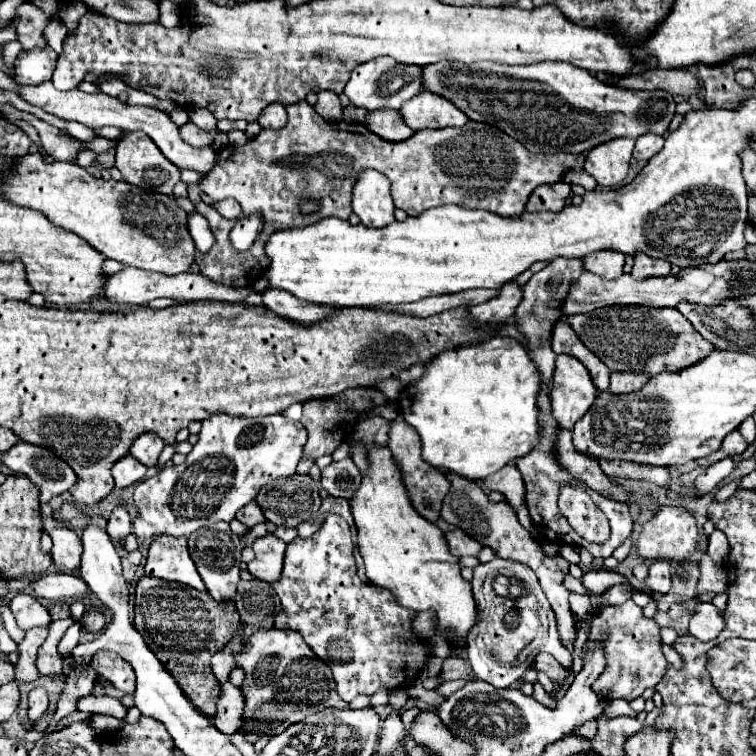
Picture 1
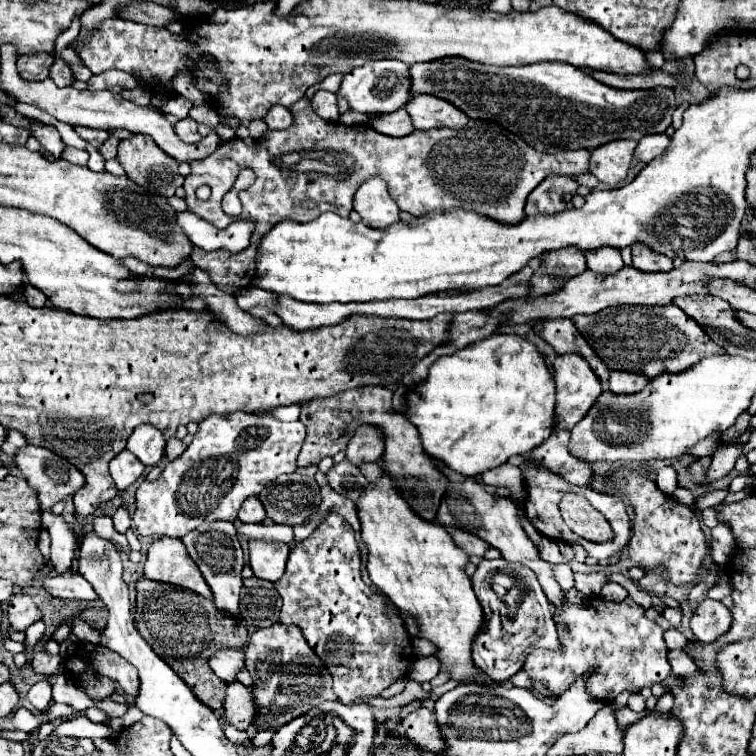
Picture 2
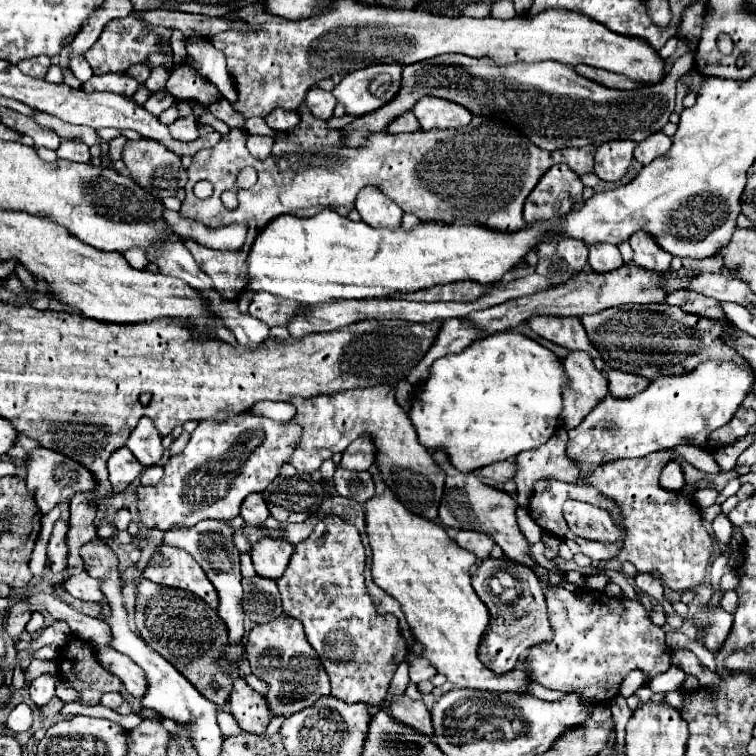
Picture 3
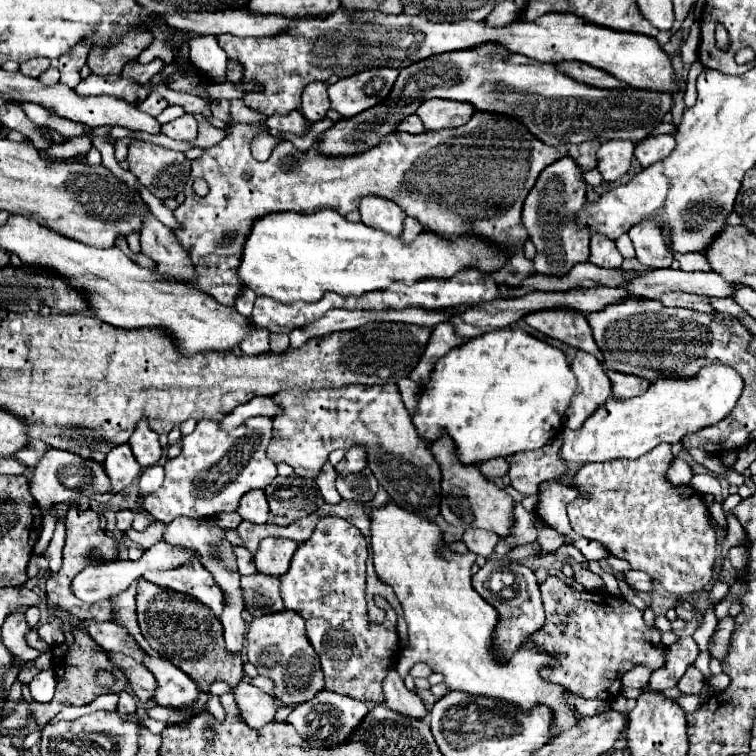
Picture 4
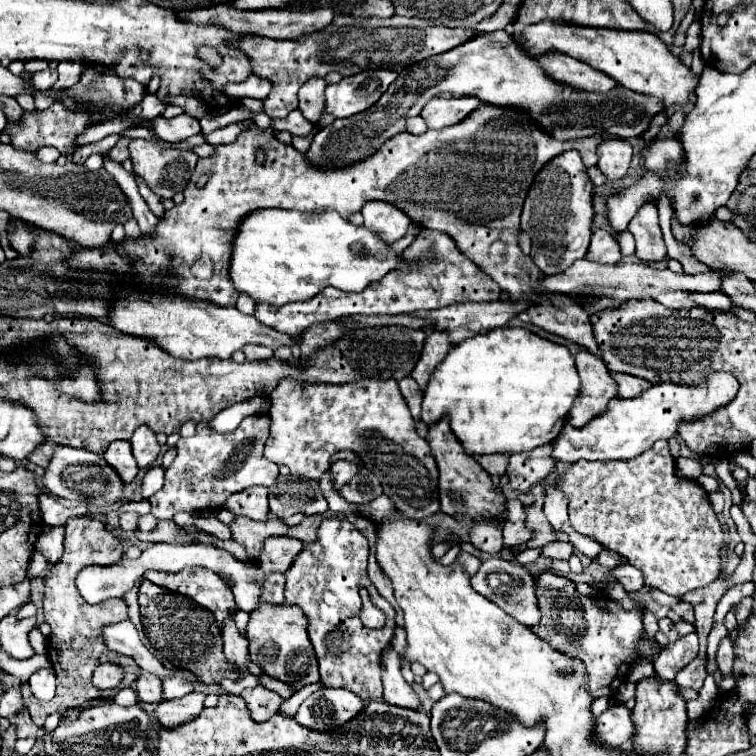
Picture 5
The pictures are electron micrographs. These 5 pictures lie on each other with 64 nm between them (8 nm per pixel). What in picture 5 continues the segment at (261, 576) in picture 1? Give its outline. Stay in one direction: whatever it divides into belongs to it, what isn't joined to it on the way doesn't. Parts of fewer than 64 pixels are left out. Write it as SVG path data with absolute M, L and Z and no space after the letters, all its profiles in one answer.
M266 538L264 548L256 558L256 564L264 572L286 572L288 566L292 566L294 558L300 554L300 550L302 542L296 538Z

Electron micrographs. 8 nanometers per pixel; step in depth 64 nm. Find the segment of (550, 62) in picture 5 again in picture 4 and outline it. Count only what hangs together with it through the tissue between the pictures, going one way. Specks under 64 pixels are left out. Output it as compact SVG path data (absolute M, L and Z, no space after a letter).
M560 62L556 64L560 72L568 74L570 78L578 80L578 82L584 82L584 84L590 84L590 86L596 86L596 88L626 88L628 84L626 82L620 82L618 78L614 78L612 74L604 72L604 70L598 70L594 66L588 66L588 64L582 64L582 62Z

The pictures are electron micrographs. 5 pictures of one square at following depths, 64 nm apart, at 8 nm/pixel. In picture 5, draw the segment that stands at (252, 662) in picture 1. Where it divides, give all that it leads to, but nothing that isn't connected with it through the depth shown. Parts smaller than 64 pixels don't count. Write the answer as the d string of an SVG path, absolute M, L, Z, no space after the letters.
M260 606L250 614L246 638L250 642L250 660L258 664L264 674L286 684L294 684L294 690L320 682L316 654L306 634L306 618L298 606Z

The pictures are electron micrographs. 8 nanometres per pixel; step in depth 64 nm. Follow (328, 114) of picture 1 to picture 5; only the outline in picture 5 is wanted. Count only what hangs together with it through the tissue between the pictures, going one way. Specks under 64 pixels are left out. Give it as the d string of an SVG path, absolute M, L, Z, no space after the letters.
M310 78L298 92L298 98L300 98L298 110L312 124L316 124L324 112L324 88L326 88L326 80Z

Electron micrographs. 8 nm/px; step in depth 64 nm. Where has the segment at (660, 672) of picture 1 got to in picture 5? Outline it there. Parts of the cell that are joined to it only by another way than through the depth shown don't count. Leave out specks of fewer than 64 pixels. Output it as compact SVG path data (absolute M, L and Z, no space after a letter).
M538 576L536 594L540 596L538 606L542 620L532 628L532 632L548 642L554 650L560 650L562 654L584 662L588 674L588 692L592 694L592 698L614 698L620 682L628 674L630 664L638 658L652 660L654 638L644 632L640 610L624 610L608 596L606 608L602 608L594 598L578 594L574 582L570 580L566 580L562 588L542 588Z

